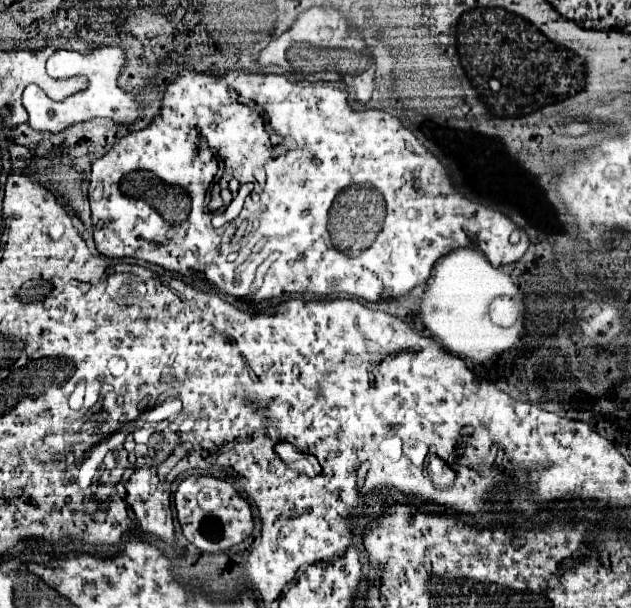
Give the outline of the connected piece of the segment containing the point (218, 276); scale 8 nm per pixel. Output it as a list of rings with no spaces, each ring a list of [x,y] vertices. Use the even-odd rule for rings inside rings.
[[[189,68],[179,70],[177,78],[171,84],[167,84],[167,90],[161,100],[161,110],[155,116],[155,120],[147,128],[131,132],[125,138],[121,138],[119,142],[115,142],[113,148],[105,156],[95,160],[91,171],[89,202],[91,202],[91,216],[93,216],[95,246],[97,246],[99,254],[103,254],[107,258],[131,256],[131,258],[139,258],[139,260],[147,260],[151,264],[163,266],[167,270],[181,272],[181,274],[185,274],[189,270],[199,270],[221,292],[231,294],[235,298],[251,298],[255,302],[261,302],[267,298],[277,298],[285,292],[295,292],[295,294],[311,292],[315,296],[347,292],[351,296],[365,298],[367,302],[377,302],[383,298],[403,296],[417,284],[425,284],[431,274],[433,264],[441,256],[449,254],[451,250],[457,250],[463,246],[473,248],[477,244],[477,250],[481,250],[493,266],[505,266],[505,264],[517,262],[529,248],[529,236],[525,232],[521,234],[519,244],[509,242],[509,236],[517,226],[501,210],[477,204],[477,202],[465,198],[463,194],[459,194],[459,190],[451,182],[449,170],[417,140],[417,136],[413,132],[409,132],[401,124],[399,118],[395,118],[393,114],[389,114],[385,110],[359,110],[357,112],[349,106],[347,90],[329,88],[329,86],[299,86],[279,74],[255,74],[255,72],[245,74],[245,70],[241,70],[241,68],[233,68],[223,74],[215,74],[213,70],[205,70],[205,72],[197,72],[197,70],[189,70]],[[219,162],[225,162],[225,166],[231,170],[239,170],[239,168],[247,170],[247,182],[255,184],[251,200],[247,200],[247,204],[243,206],[243,212],[237,216],[237,226],[239,226],[237,236],[233,236],[229,246],[223,246],[221,230],[211,226],[213,212],[205,204],[205,196],[207,196],[207,190],[209,190],[217,170],[219,170]],[[257,168],[263,172],[263,176],[261,174],[257,176],[257,172],[255,172]],[[331,240],[355,240],[355,252],[341,252],[341,248],[335,248],[331,244]],[[265,262],[269,262],[267,270],[263,274],[259,274],[259,268]],[[257,276],[261,276],[261,284],[257,288],[253,288],[253,282]]]

